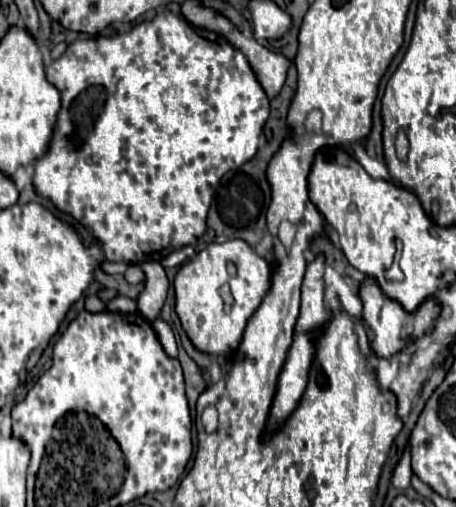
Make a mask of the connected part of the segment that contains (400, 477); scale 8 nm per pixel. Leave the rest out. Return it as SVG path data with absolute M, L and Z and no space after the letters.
M407 443L401 455L401 461L399 461L399 465L395 467L395 471L393 471L391 485L393 485L393 487L399 487L399 489L405 489L405 487L409 487L409 483L411 483L411 475L413 475L413 471L411 468L410 444Z

